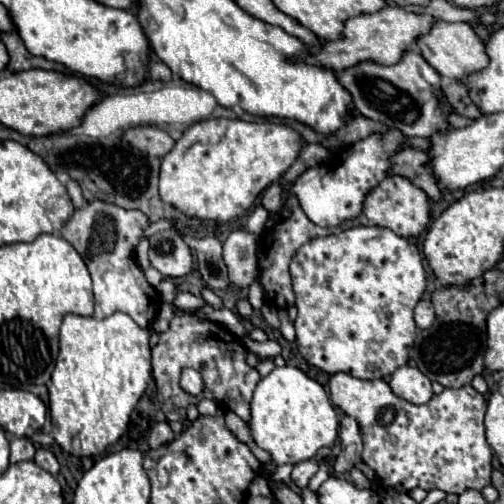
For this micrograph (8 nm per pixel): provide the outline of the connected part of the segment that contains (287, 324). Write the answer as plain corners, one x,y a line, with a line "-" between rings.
280,310
280,312
278,312
278,316
280,316
280,320
282,320
282,326
280,326
282,336
284,336
288,342
294,342
296,334
294,334
294,326
292,326
292,322
288,320
288,314
286,314
284,310

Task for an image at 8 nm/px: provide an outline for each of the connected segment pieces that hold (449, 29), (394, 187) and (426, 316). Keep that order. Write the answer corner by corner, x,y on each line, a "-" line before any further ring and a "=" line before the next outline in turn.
436,20
436,24
432,26
430,34
426,36
420,36
416,46
420,48
422,56
426,58
426,62
444,78
450,78
450,80
462,80
464,76
472,74
472,72
480,72
488,66
490,58
484,50
484,42
476,36
476,32
472,30
470,24
466,22
456,22
456,24
450,24
450,22
444,22
444,20
=
394,176
394,178
384,178
376,188
372,188
362,204
362,214
352,220
350,226
382,226
390,228
394,234
402,238
418,236
422,230
426,230
430,222
430,200
428,196
410,184
410,180
=
420,300
414,308
414,320
416,320
416,326
418,328
430,328
432,322
434,322
436,314
434,314
434,308
432,308
432,302
430,300

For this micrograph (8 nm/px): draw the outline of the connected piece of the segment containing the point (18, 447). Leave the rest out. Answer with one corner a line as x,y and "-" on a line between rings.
14,438
10,442
10,462
22,462
34,458
34,444
28,438

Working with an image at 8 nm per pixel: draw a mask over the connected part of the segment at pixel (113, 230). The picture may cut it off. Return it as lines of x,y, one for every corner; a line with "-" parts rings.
94,200
76,210
64,224
62,238
68,240
86,262
92,284
96,312
94,318
108,318
114,312
128,314
140,328
148,328
158,314
160,296
146,282
142,270
134,264
134,246
140,240
142,230
148,226
148,218
138,210
122,210
114,204

